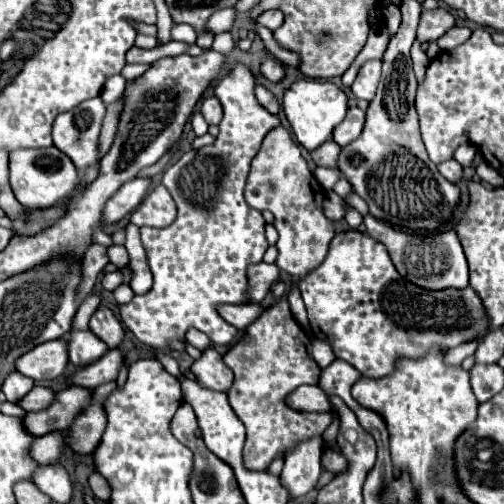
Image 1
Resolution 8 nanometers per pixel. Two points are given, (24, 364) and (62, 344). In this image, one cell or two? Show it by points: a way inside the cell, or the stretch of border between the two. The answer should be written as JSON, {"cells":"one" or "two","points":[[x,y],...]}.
{"cells":"one","points":[[43,351]]}

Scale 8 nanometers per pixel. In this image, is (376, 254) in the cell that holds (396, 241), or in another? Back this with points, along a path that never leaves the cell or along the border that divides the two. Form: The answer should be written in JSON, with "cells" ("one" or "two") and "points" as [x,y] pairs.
{"cells":"two","points":[[367,233],[370,237],[386,246],[392,263],[394,263],[398,273],[405,280],[424,287],[424,289],[460,289]]}

